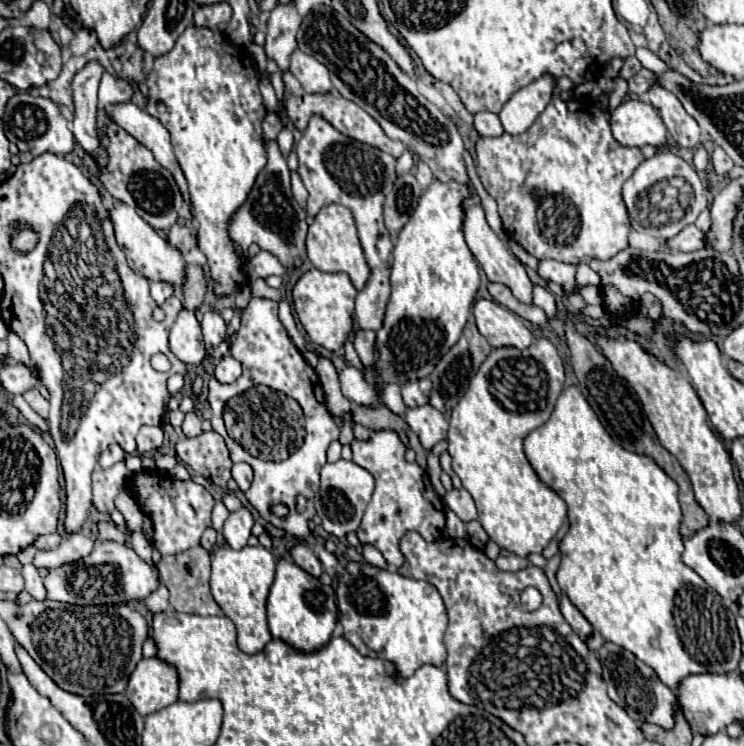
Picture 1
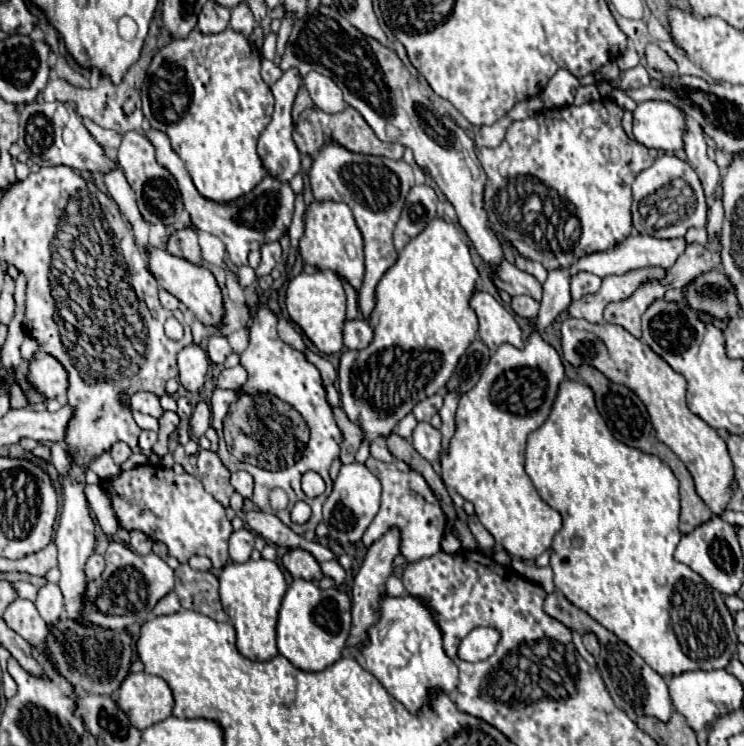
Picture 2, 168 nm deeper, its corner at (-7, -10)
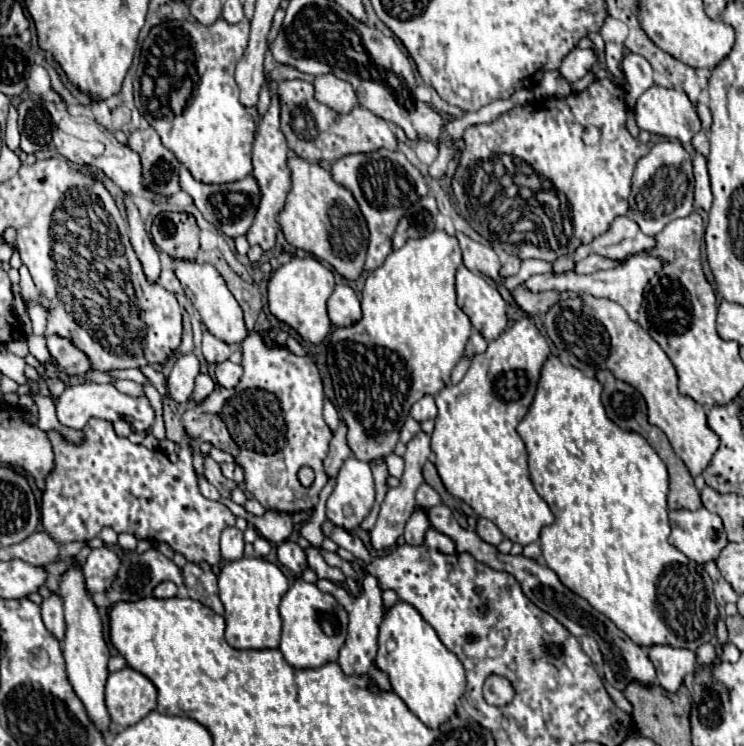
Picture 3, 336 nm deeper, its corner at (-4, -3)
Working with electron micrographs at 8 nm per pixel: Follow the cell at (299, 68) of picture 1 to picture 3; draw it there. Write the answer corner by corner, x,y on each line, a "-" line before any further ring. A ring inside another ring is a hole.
332,73
318,75
314,79
314,89
316,89
314,99
338,113
348,113
358,103
352,85
334,77

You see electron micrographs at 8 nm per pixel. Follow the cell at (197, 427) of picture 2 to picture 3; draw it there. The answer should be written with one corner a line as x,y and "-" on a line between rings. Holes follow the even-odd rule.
198,375
196,377
196,387
194,387
194,393
192,393
192,401
198,403
198,401
204,401
210,393
214,391
214,381
208,377
208,375

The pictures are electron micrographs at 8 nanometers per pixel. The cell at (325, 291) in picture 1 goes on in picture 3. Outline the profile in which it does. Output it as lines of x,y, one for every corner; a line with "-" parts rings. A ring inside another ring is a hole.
312,255
304,259
294,257
272,273
268,283
268,309
280,321
294,327
304,341
318,345
332,331
332,323
326,313
326,301
334,291
334,285
334,273
328,267
324,267
318,259
314,259

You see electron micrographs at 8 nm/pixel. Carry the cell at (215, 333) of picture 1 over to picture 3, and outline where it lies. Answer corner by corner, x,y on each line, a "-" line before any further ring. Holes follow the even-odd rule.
204,331
202,337
202,353
208,363
222,363
230,357
230,345
216,339
210,331

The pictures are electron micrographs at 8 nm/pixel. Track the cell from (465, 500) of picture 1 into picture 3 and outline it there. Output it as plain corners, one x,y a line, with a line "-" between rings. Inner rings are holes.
478,519
476,521
476,533
478,533
478,537
482,537
482,541
486,541
490,545
498,545
504,539
500,529
488,519

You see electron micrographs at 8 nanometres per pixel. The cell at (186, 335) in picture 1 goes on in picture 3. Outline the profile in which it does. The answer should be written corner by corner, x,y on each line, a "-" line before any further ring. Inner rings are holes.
184,353
172,367
168,377
168,391
176,403
184,403
190,399
194,389
194,379
200,373
200,363
194,353

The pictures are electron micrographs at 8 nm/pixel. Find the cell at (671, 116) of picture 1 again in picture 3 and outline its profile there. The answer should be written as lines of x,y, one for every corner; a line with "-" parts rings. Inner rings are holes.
694,151
692,163
694,163
694,177
696,177
696,191
694,191
696,207
702,207
704,211
708,211
712,207
712,191
710,191
710,175
706,169
706,157

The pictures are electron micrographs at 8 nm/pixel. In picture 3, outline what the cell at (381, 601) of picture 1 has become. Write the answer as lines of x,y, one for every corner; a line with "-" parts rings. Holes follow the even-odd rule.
406,601
394,603
384,615
378,631
378,655
374,667
388,675
392,691
428,727
438,727
456,713
456,701
466,687
462,663
454,653
448,653
432,625
-
388,639
394,641
394,647

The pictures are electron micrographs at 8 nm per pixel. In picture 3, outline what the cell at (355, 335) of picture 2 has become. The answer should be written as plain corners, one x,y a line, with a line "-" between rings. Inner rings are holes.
336,285
334,293
328,299
328,315
336,327
354,325
362,319
360,301
348,285

